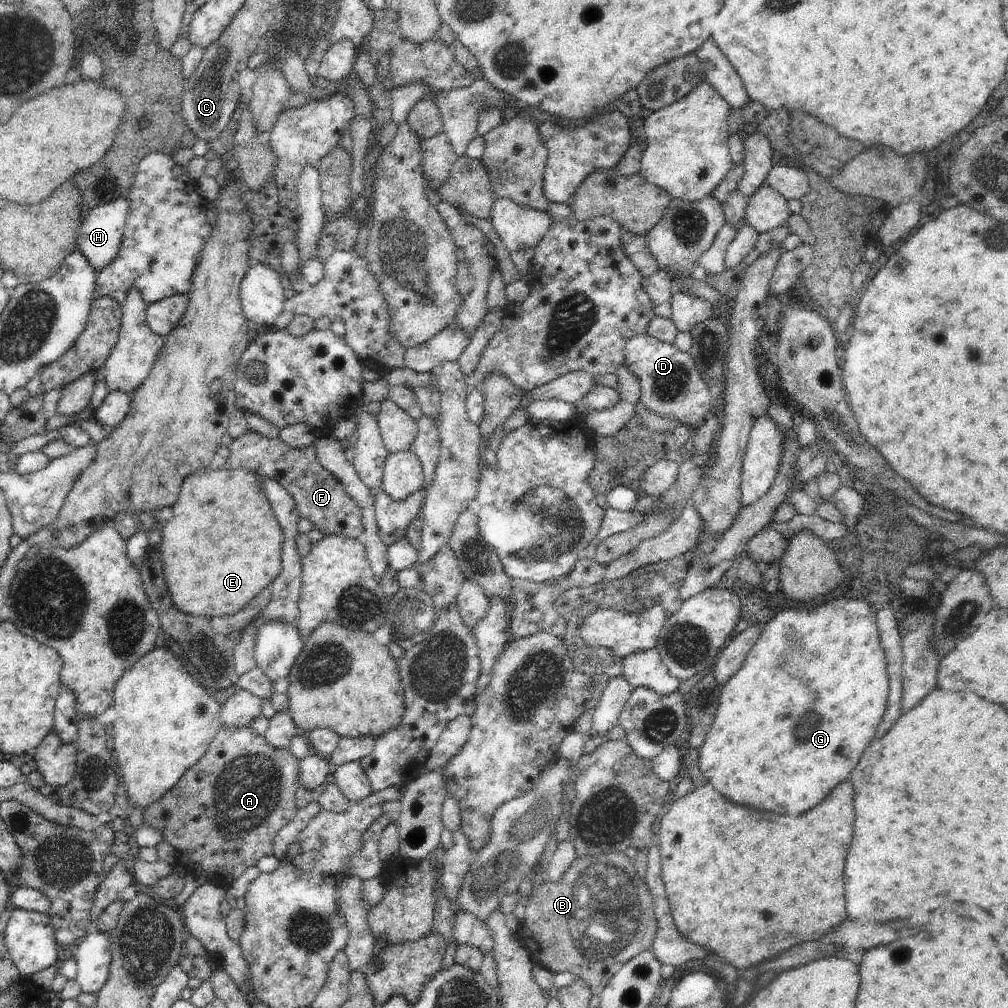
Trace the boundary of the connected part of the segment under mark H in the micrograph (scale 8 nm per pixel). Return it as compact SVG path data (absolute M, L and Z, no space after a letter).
M127 198L104 203L93 208L78 227L77 248L98 273L116 258L128 211Z

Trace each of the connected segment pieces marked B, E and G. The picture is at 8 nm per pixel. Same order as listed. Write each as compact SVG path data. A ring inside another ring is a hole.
M606 853L597 857L580 857L573 860L568 872L559 880L553 883L548 880L542 884L534 892L534 896L525 899L525 920L520 923L520 932L516 934L518 940L529 950L531 959L534 963L549 968L553 973L562 973L568 971L574 973L578 977L582 977L587 981L592 994L600 996L600 993L606 988L610 979L635 956L641 952L651 948L655 932L657 929L657 922L655 912L653 909L653 896L647 887L647 882L637 875L634 861L630 860L625 853Z
M206 467L205 469L199 470L184 479L184 482L181 484L178 500L175 502L174 506L172 506L172 512L172 518L161 526L163 537L158 546L158 551L161 554L164 578L169 588L170 598L181 613L186 613L192 617L202 615L210 619L238 614L238 612L244 610L264 588L271 586L274 580L276 580L276 577L280 574L282 570L281 550L284 542L284 535L276 515L272 510L272 505L264 494L263 479L255 472L242 470L241 468L217 469Z
M840 597L826 604L814 608L811 612L801 608L786 609L779 612L768 624L762 628L762 636L758 637L756 644L747 654L748 658L739 668L739 671L731 676L731 679L721 688L720 706L716 712L714 726L709 728L706 740L699 750L699 769L708 784L712 784L722 796L730 798L736 804L752 806L758 810L768 812L782 812L790 816L800 816L820 804L824 796L832 788L836 788L849 777L849 774L860 762L862 753L874 741L875 734L887 709L889 697L889 674L887 660L883 648L880 646L879 630L875 619L876 610L865 600L845 599Z

